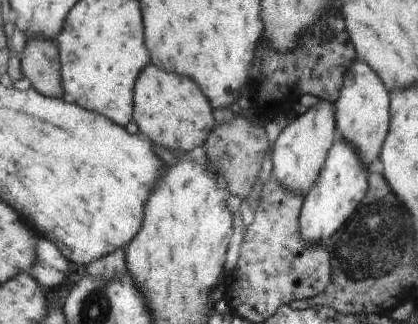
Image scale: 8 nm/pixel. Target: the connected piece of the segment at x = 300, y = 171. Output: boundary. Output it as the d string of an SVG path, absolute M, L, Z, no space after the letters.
M321 100L318 105L311 107L287 124L279 134L274 143L272 155L270 155L271 175L287 192L300 194L304 199L314 187L314 182L322 171L336 131L333 104Z

